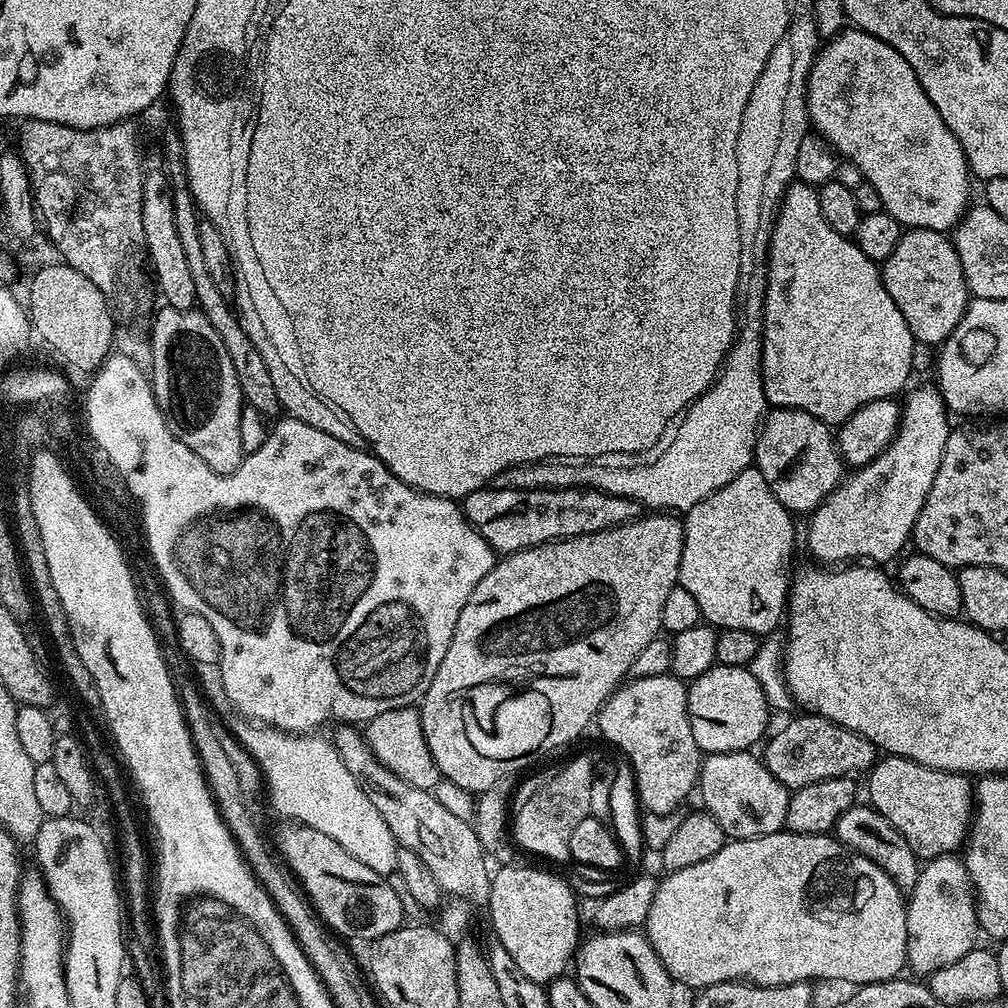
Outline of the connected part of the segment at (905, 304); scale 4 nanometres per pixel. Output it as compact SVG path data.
M932 228L901 231L894 254L882 261L882 275L890 298L894 298L894 306L902 310L902 318L910 326L913 341L943 345L968 309L970 299L955 243L945 233Z

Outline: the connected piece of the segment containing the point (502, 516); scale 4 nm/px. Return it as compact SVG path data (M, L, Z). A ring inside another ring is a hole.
M485 486L463 497L462 511L486 538L497 554L521 552L551 540L564 540L567 536L594 534L607 528L617 528L629 520L637 520L642 508L626 496L612 496L598 488L577 486L575 488L512 488Z

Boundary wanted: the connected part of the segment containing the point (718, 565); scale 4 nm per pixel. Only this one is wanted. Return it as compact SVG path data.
M755 466L742 470L734 482L726 482L722 490L714 490L710 498L702 498L702 502L688 509L683 517L684 545L678 584L690 590L690 595L698 601L701 617L709 625L720 630L746 630L761 638L767 637L767 632L774 631L779 624L781 627L790 591L792 551L796 548L792 520L793 513L774 498L774 490L766 486L766 478L762 478Z

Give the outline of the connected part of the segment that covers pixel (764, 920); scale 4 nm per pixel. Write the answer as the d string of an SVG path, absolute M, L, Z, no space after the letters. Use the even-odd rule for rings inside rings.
M781 830L765 836L748 839L729 839L714 854L714 858L706 858L706 862L697 862L694 866L686 866L686 870L667 873L656 885L654 902L650 902L650 912L646 921L646 935L660 956L662 966L671 974L673 981L689 984L692 990L703 990L712 984L729 982L747 982L764 984L767 988L779 984L799 984L801 982L817 982L816 980L845 980L851 986L877 984L883 980L894 980L908 964L908 931L906 930L905 893L870 858L850 851L841 844L835 835L798 834Z

